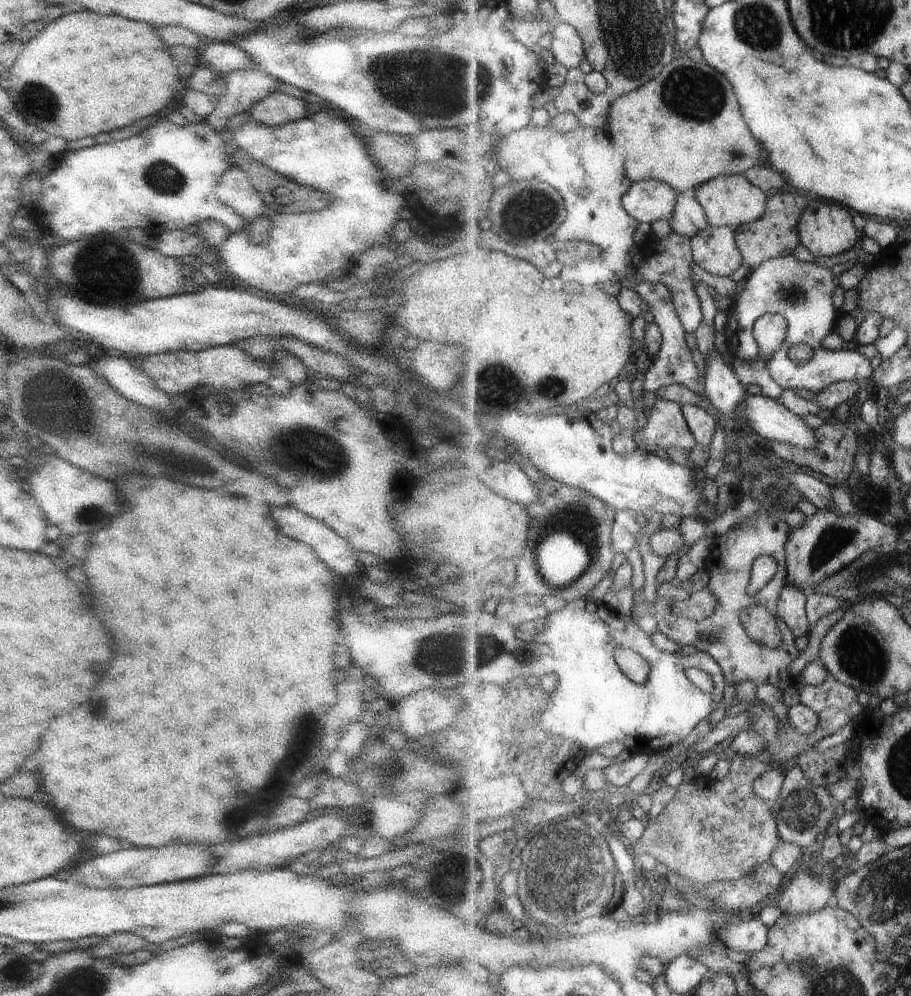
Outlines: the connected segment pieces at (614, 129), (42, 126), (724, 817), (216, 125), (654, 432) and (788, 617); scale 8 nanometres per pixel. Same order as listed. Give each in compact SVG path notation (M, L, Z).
M682 54L676 56L659 76L639 89L613 99L602 131L624 155L625 174L634 183L657 179L669 183L680 193L687 188L696 189L720 175L744 175L749 168L761 166L765 160L761 158L761 143L743 120L733 84L727 76L704 60L695 62Z
M85 9L67 12L43 27L36 37L30 39L21 47L22 51L8 69L7 79L9 81L5 91L26 124L35 124L39 130L45 130L51 136L59 136L63 140L67 140L67 142L69 140L79 140L79 138L85 138L85 136L97 136L99 132L121 130L121 128L133 124L135 120L141 120L145 116L153 116L154 112L161 110L165 105L167 106L175 96L175 92L180 90L181 82L169 52L170 47L165 46L165 43L159 38L155 27L143 21L125 20L125 17L121 18L121 16L113 16L112 14L98 15Z
M741 754L730 755L730 760L729 772L721 780L712 779L707 774L695 777L689 783L681 783L666 807L649 820L645 834L634 844L628 844L632 854L638 857L646 853L663 863L667 870L699 885L743 878L760 864L769 861L781 842L777 819L772 803L765 802L754 791L755 780L770 769L769 762L762 757Z
M241 69L224 77L225 92L217 99L215 110L204 121L216 133L224 133L229 119L238 112L248 110L259 99L280 90L282 81L263 69Z
M657 392L647 424L634 432L637 449L657 456L671 446L690 451L698 442L686 421L684 405L657 397Z
M785 585L778 604L777 620L793 631L793 634L807 636L809 633L809 620L807 620L807 592L793 585Z

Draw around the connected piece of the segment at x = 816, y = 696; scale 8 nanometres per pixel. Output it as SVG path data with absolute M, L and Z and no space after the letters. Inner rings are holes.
M829 675L823 685L805 685L799 691L799 702L806 704L821 714L829 707L840 709L849 708L857 702L859 692L849 685L839 682L833 675Z

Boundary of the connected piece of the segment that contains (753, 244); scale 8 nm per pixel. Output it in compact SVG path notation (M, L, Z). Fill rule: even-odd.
M776 193L770 197L763 217L737 228L735 230L736 241L744 258L744 266L747 266L750 271L754 271L769 259L793 252L802 243L799 224L810 202L807 200L807 196L801 196L801 194Z

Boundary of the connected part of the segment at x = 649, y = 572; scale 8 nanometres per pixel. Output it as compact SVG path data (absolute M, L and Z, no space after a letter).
M647 530L644 535L642 535L639 539L639 544L637 544L637 548L641 551L640 560L643 565L643 574L644 574L644 587L643 594L645 594L645 600L651 604L651 606L655 605L656 601L656 584L655 579L659 570L667 561L667 557L656 555L651 552L651 546L649 544L649 540L652 536L650 530Z

